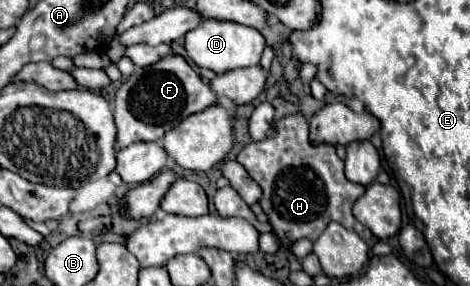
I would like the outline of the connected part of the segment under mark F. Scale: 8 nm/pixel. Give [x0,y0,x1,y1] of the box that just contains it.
[113,53,217,149]

